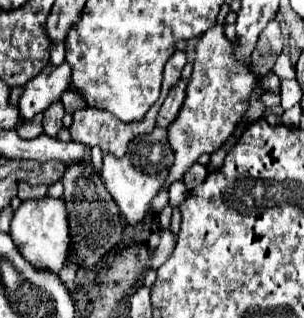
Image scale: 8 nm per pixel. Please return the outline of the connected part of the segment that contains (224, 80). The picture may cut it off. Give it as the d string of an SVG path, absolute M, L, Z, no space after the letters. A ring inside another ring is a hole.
M215 24L209 28L195 44L193 74L187 84L185 102L177 114L177 120L167 128L169 144L175 152L175 164L165 186L183 178L189 166L205 152L215 152L235 130L249 108L249 98L257 84L255 74L235 58L237 44L225 36L225 24Z

